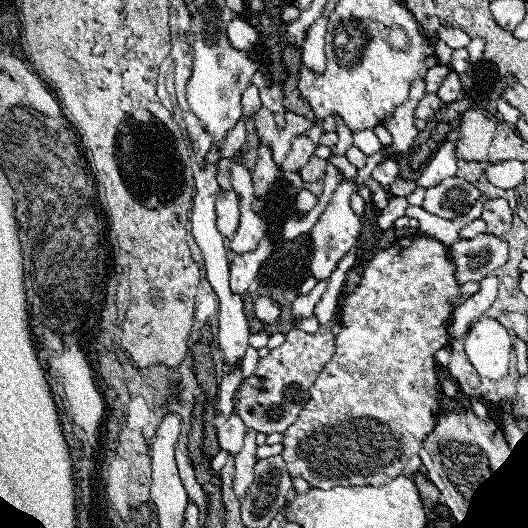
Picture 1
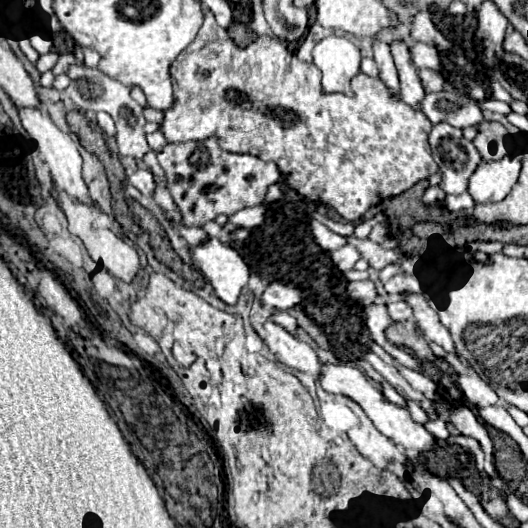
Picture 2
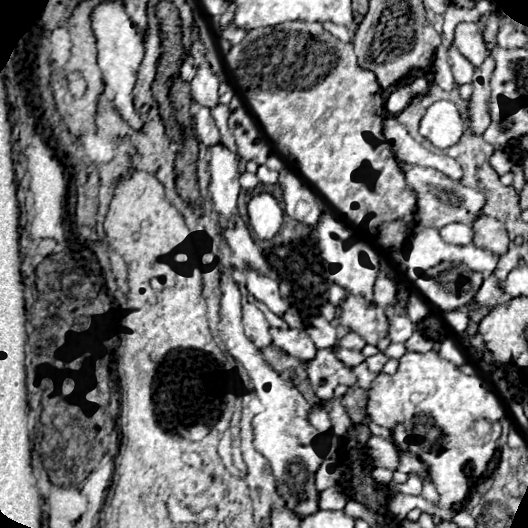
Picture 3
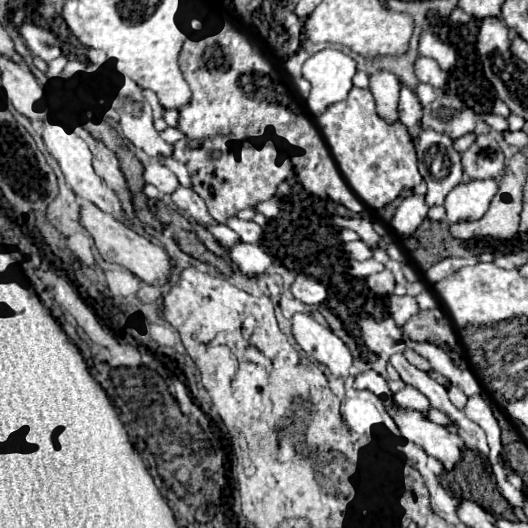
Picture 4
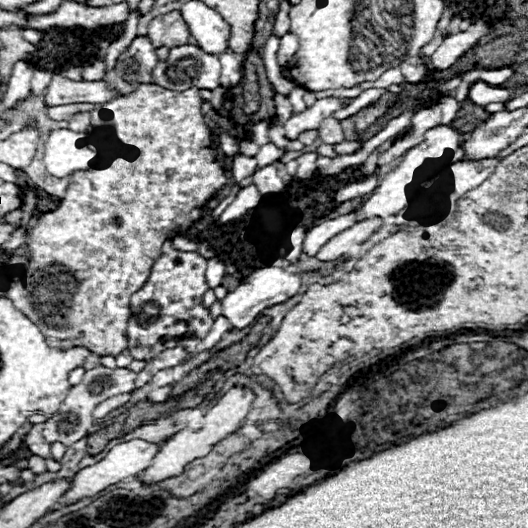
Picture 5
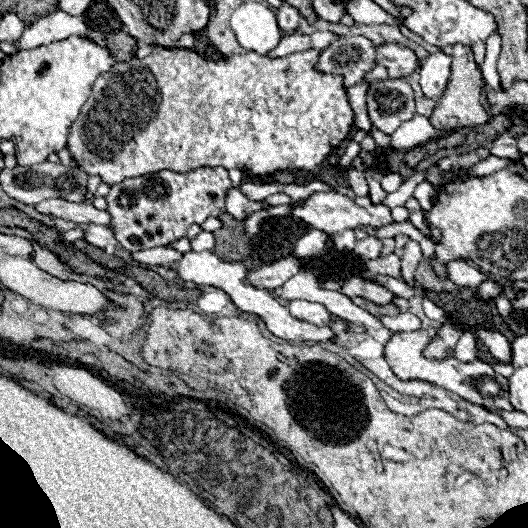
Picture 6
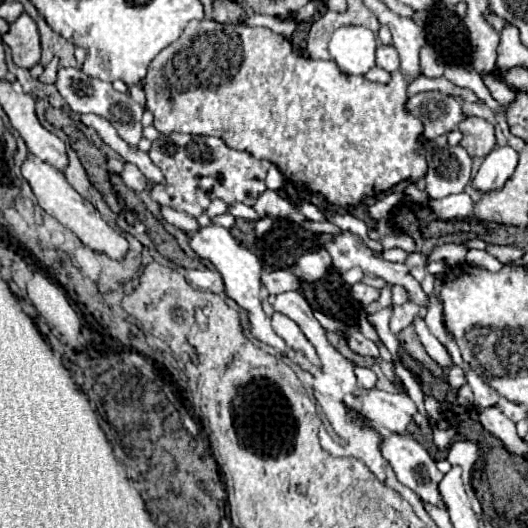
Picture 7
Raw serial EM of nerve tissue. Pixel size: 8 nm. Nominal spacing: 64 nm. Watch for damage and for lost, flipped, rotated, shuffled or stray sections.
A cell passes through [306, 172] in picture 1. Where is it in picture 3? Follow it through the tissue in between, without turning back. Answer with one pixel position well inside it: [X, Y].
[353, 341]

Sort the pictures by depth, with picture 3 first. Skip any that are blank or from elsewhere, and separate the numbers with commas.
3, 1, 6, 7, 5, 2, 4

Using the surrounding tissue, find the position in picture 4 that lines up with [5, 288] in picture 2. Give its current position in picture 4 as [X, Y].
[13, 291]

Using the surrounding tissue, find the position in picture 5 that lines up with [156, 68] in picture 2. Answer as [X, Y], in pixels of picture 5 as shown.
[54, 355]

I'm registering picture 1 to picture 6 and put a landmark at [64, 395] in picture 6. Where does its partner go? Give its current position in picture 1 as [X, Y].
[72, 405]

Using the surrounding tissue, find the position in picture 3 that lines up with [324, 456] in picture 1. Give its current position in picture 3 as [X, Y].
[267, 62]

